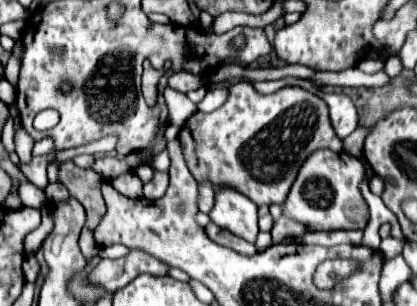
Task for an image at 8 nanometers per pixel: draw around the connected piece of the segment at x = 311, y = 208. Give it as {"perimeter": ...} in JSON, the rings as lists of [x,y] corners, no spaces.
{"perimeter":[[[313,151],[283,203],[283,213],[299,223],[309,225],[313,231],[335,229],[365,229],[369,221],[369,207],[361,195],[359,185],[365,181],[367,169],[361,157],[335,151]]]}

